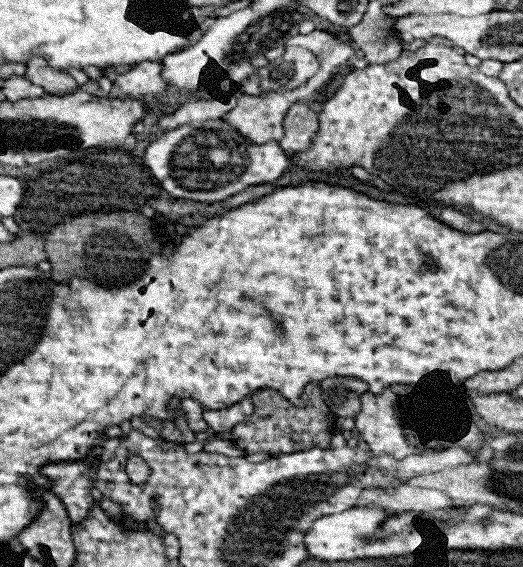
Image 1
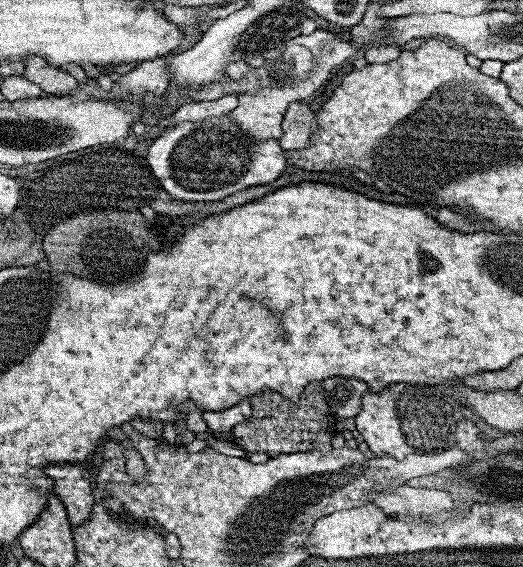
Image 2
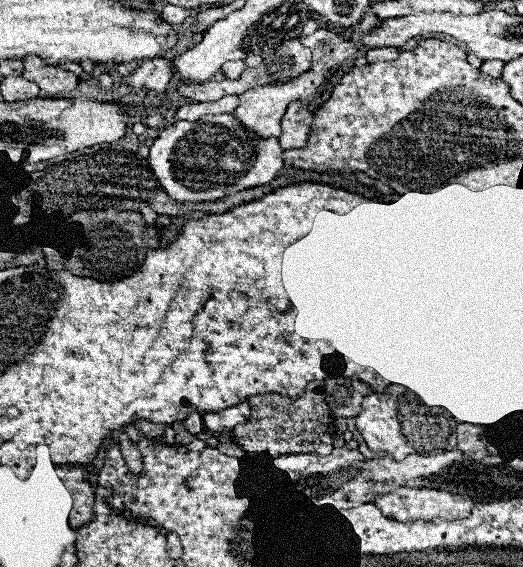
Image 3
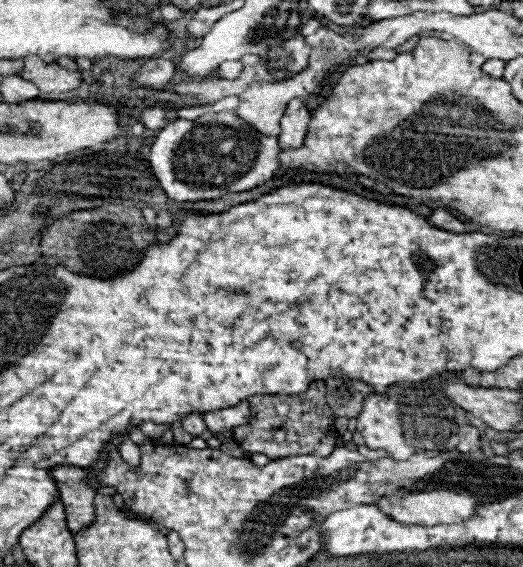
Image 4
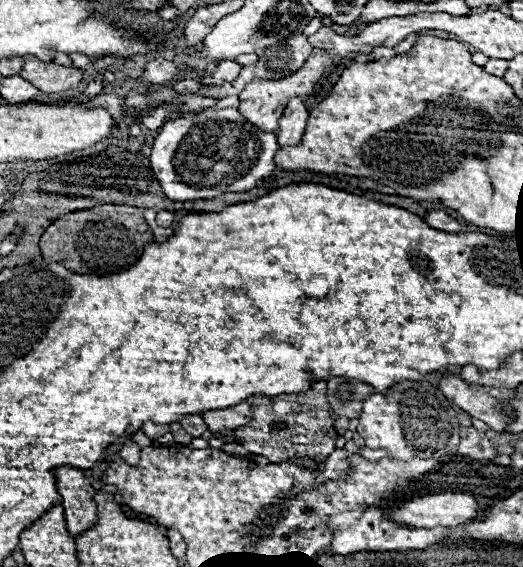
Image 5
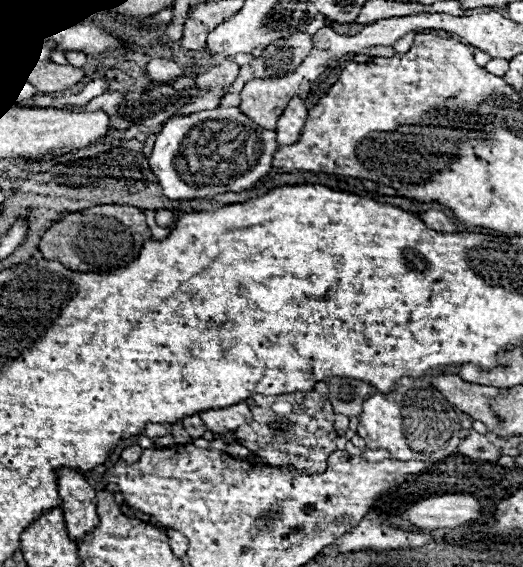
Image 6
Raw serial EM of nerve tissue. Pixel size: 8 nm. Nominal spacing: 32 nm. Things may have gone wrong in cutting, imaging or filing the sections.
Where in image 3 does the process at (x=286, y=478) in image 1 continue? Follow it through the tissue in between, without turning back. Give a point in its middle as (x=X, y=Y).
(x=241, y=523)

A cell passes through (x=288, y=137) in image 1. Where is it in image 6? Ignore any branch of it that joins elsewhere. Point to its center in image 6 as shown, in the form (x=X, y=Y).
(x=290, y=125)

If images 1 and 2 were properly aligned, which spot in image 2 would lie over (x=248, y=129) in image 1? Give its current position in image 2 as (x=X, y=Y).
(x=248, y=129)

